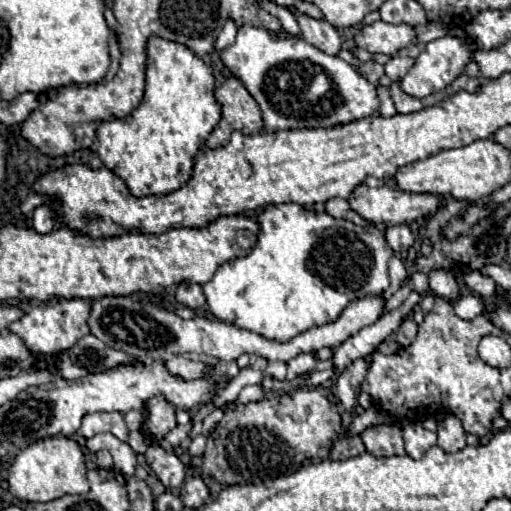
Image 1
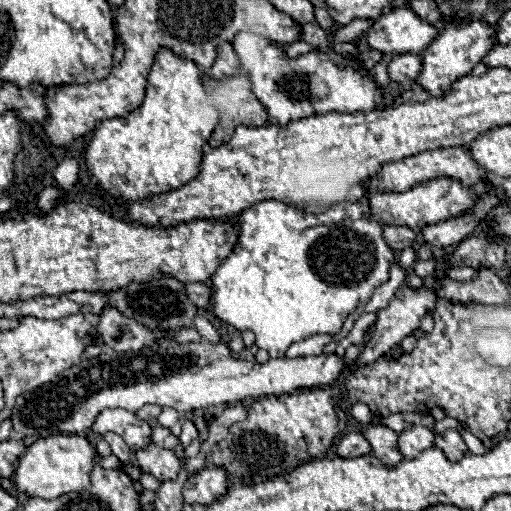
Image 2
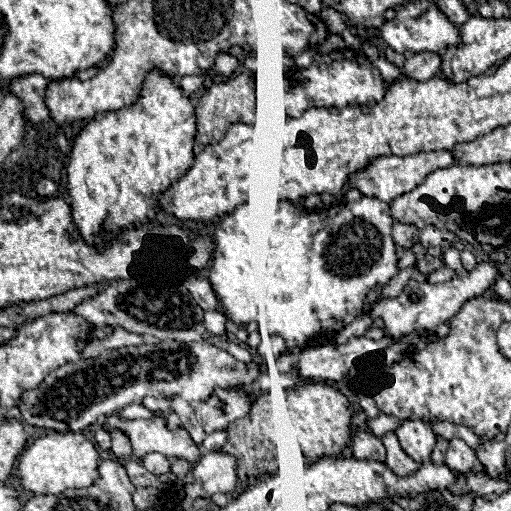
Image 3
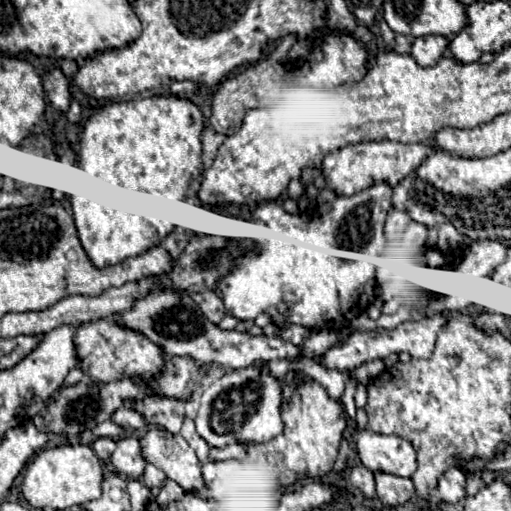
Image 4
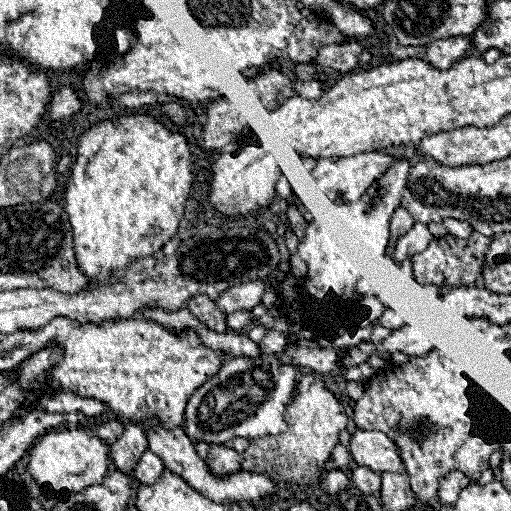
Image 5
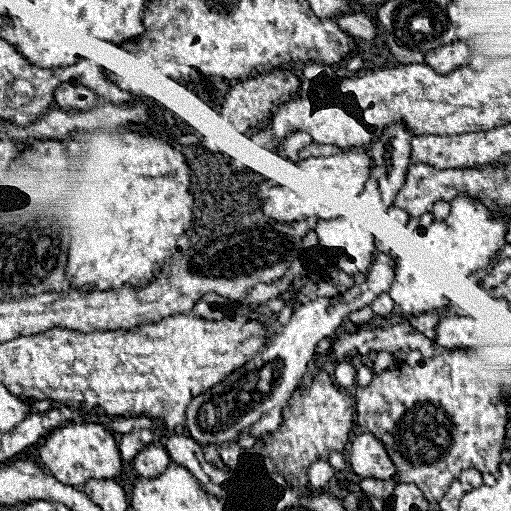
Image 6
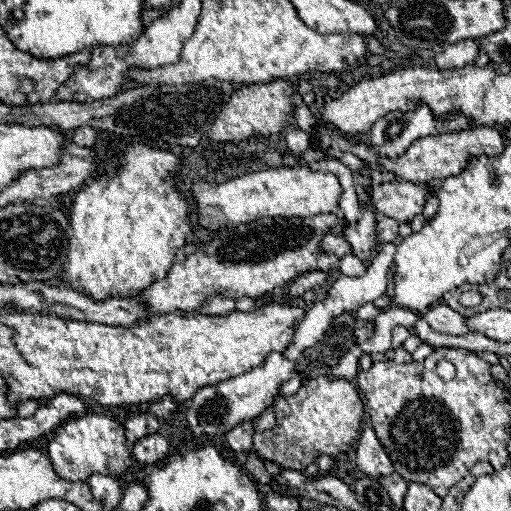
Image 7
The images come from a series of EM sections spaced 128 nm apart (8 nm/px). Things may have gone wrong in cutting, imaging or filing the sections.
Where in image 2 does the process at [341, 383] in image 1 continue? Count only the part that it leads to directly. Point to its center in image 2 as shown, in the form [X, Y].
[405, 313]

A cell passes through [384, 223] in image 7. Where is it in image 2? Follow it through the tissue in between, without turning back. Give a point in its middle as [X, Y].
[399, 238]

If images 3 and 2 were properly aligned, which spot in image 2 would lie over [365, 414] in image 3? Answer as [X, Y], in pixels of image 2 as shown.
[356, 415]

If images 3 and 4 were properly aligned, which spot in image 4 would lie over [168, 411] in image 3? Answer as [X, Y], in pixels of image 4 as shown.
[166, 426]

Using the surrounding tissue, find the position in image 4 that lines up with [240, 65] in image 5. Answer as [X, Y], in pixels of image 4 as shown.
[235, 63]

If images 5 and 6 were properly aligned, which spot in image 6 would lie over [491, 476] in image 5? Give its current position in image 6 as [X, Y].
[498, 472]

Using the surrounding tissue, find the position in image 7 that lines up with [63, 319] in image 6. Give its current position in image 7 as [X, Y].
[71, 308]

